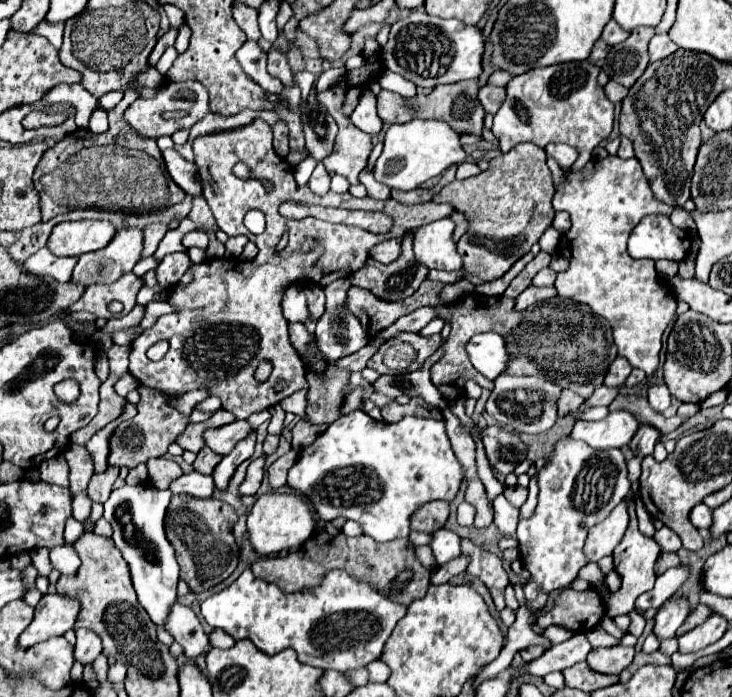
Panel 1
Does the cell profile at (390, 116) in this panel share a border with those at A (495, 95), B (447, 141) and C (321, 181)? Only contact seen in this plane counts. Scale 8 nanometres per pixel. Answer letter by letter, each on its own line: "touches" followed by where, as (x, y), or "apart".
A: touches (479, 101)
B: touches (429, 119)
C: apart

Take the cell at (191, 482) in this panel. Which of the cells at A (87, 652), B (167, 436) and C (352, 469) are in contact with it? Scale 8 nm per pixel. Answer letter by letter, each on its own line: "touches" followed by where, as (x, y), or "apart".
A: apart
B: apart
C: apart

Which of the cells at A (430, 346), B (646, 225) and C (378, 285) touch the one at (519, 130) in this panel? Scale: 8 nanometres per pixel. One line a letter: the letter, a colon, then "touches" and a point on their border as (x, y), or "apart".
A: apart
B: apart
C: apart

